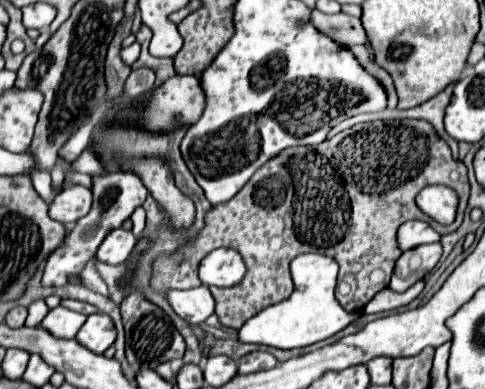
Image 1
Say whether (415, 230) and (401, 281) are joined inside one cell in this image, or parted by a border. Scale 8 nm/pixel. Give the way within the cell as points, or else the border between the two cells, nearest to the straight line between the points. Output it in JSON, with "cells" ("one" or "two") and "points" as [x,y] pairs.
{"cells":"two","points":[[401,253],[407,252],[408,250],[412,250],[412,248],[416,248],[416,246],[421,246],[422,244],[440,242]]}

